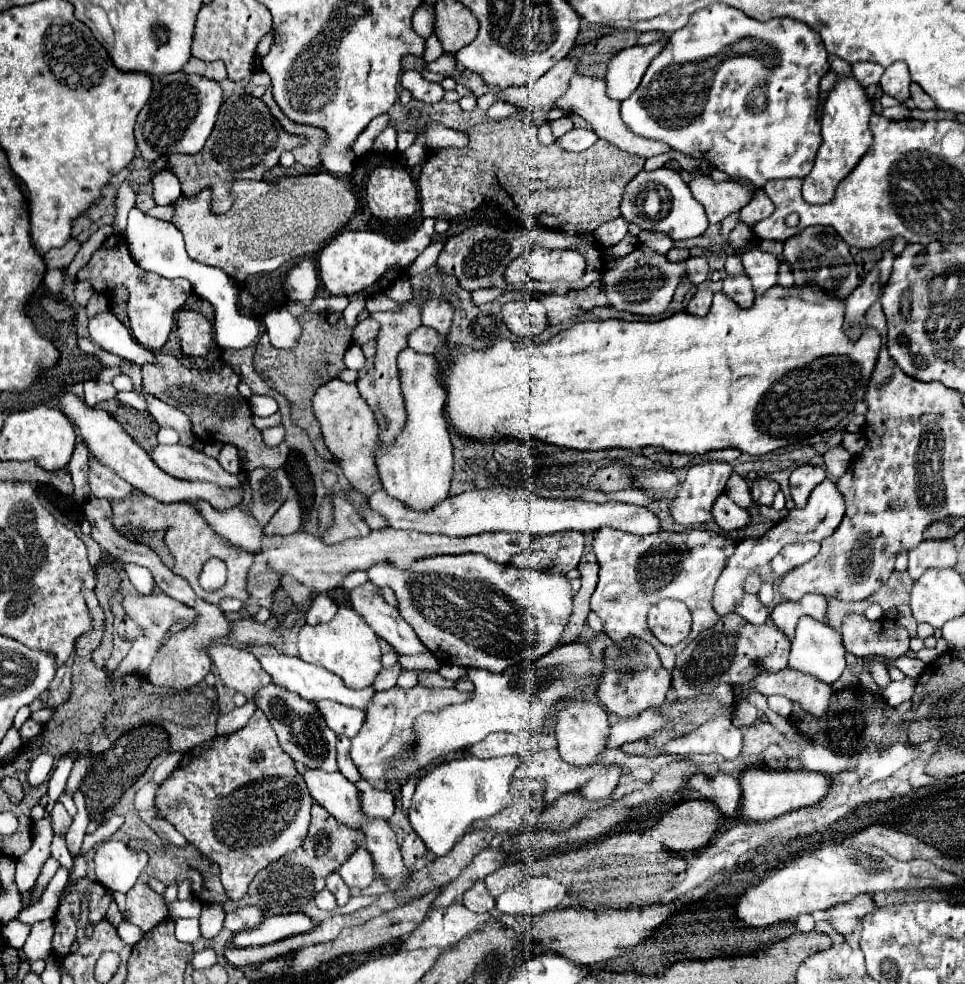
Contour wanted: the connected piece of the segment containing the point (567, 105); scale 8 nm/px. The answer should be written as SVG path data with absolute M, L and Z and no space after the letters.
M572 76L570 78L570 84L568 84L568 90L556 100L556 108L562 108L562 110L570 110L578 116L582 116L596 132L598 138L604 138L612 144L616 144L618 148L624 148L626 152L632 152L632 154L638 154L638 156L644 156L644 158L650 158L650 156L656 156L656 154L664 154L668 152L670 148L662 142L656 142L656 140L648 140L648 138L642 138L642 136L636 136L620 118L620 102L608 98L604 94L604 80L600 78L590 78L590 76Z

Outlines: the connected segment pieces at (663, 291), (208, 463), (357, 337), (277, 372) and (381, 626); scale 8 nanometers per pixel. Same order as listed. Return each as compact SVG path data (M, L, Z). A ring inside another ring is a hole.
M640 244L628 256L608 262L602 282L608 284L606 294L610 298L612 308L626 310L626 312L640 314L640 316L658 316L668 310L668 306L676 294L676 288L680 284L680 278L692 276L692 284L702 284L702 282L706 282L708 274L710 274L710 266L708 266L706 258L694 256L684 262L670 262L666 256ZM612 282L618 282L618 284L612 284Z
M158 444L150 450L150 458L168 474L180 480L208 480L220 486L240 484L238 476L224 472L218 460L208 458L204 452L194 450L192 446Z
M366 318L364 322L360 322L354 330L352 330L352 342L354 344L364 344L364 342L370 342L376 338L376 332L378 332L378 324L372 322L372 318Z
M322 312L322 314L302 314L300 324L304 328L300 344L292 352L280 352L272 348L268 334L264 332L256 344L254 354L254 368L260 372L260 376L268 382L268 386L282 396L286 396L290 404L290 418L294 426L300 426L308 432L314 448L320 456L324 456L324 440L320 432L320 424L312 412L312 396L316 392L316 386L326 384L334 376L338 376L340 370L344 370L344 354L350 348L350 332L344 324L342 312Z
M366 582L350 592L352 606L356 612L372 624L374 632L378 632L380 638L384 638L400 656L412 656L412 654L424 654L428 648L422 644L422 640L412 632L412 626L398 614L398 610L384 602L378 588L372 582Z

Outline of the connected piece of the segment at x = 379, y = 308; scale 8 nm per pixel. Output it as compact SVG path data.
M380 294L380 296L374 296L374 298L370 298L368 300L368 312L386 312L386 310L396 310L396 308L400 308L400 302L394 302L394 300L390 300L388 296L384 296L384 294Z

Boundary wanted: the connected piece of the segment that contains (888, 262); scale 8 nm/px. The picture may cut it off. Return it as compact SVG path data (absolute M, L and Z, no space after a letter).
M884 252L882 260L876 264L876 268L880 270L880 286L882 286L882 288L886 286L888 278L890 278L890 272L892 272L892 262L894 262L892 252Z

